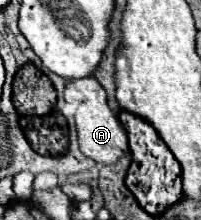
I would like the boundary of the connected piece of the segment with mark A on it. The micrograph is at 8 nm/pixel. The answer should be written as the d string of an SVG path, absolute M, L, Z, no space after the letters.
M83 77L83 79L71 79L65 85L65 101L75 105L75 125L79 133L79 147L81 153L91 157L97 163L109 165L115 163L121 155L127 153L127 133L123 125L119 123L117 115L107 105L105 89L99 85L95 77Z

